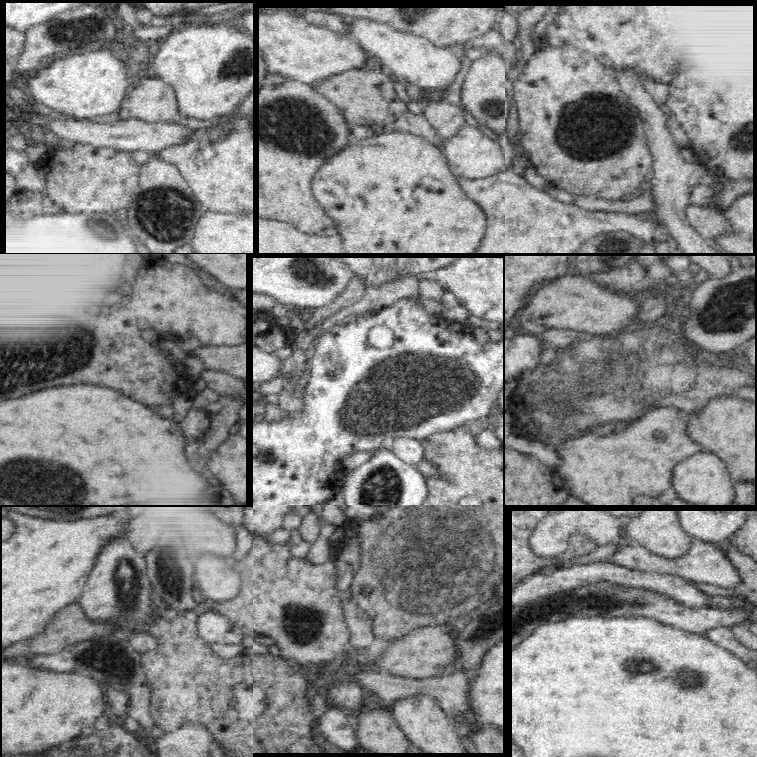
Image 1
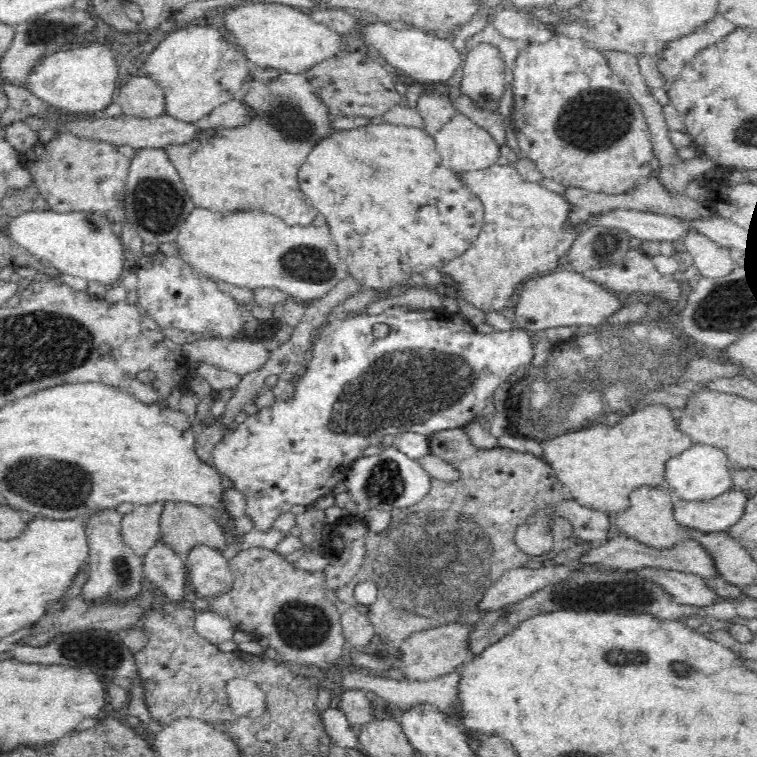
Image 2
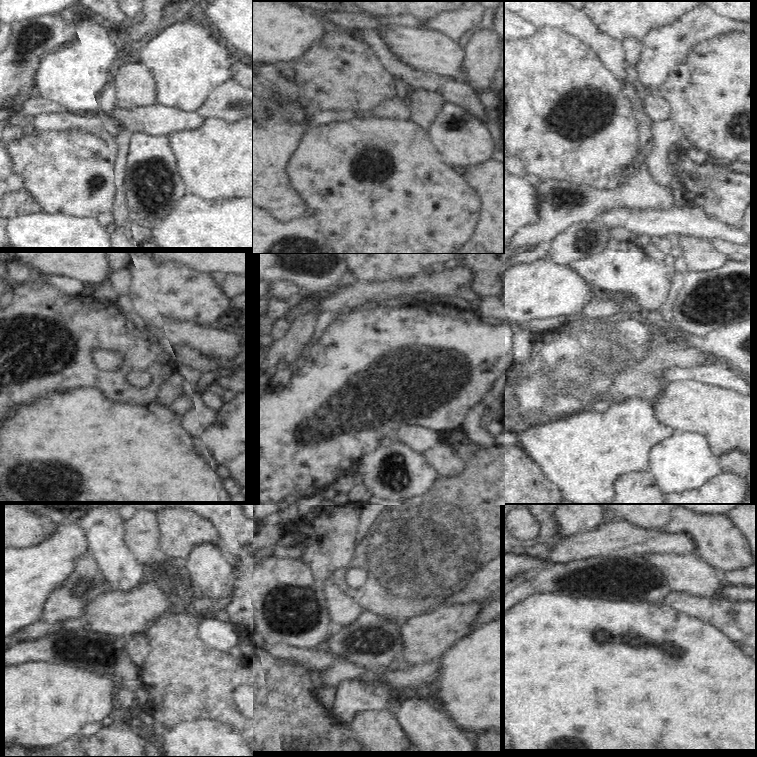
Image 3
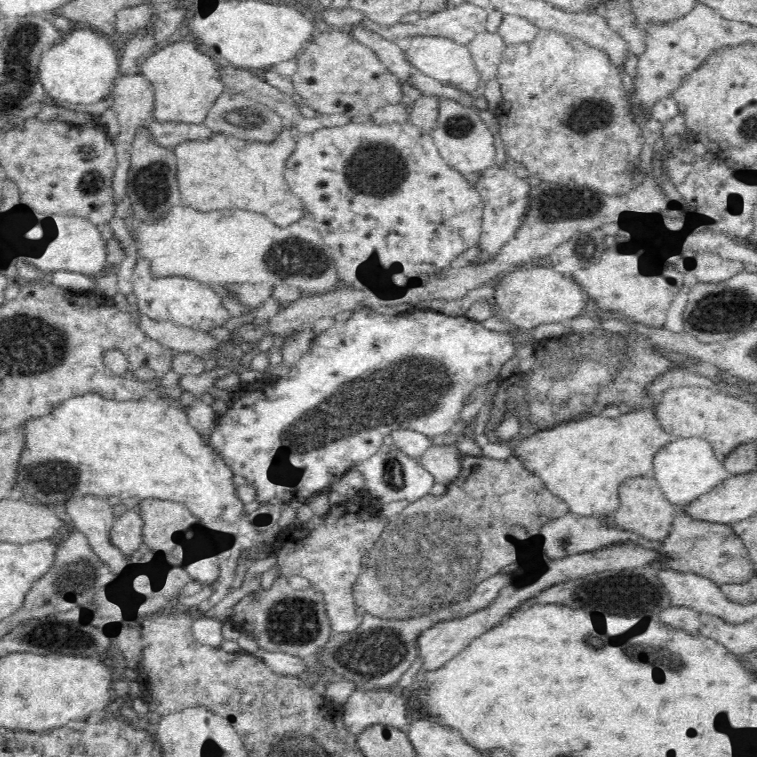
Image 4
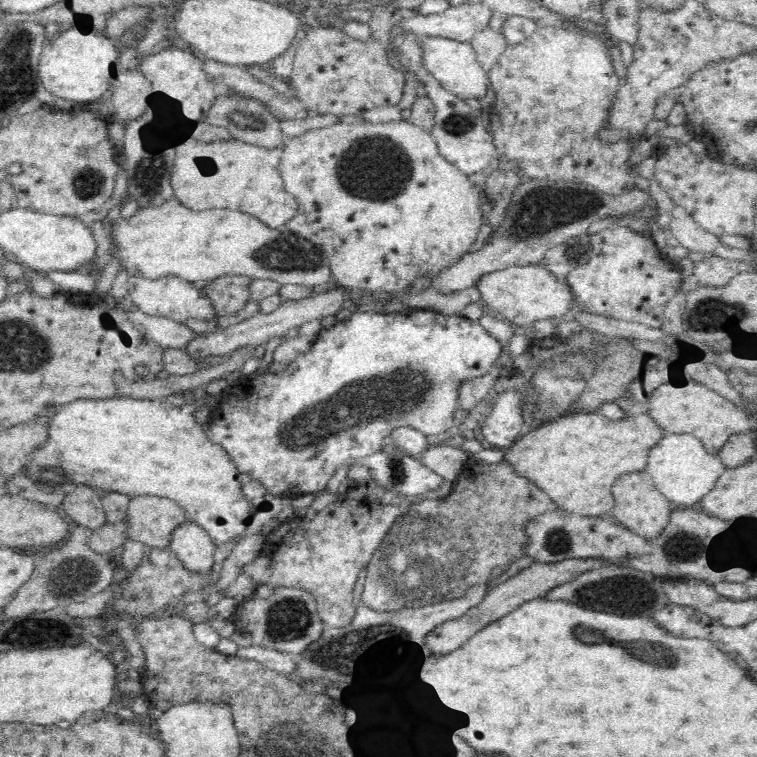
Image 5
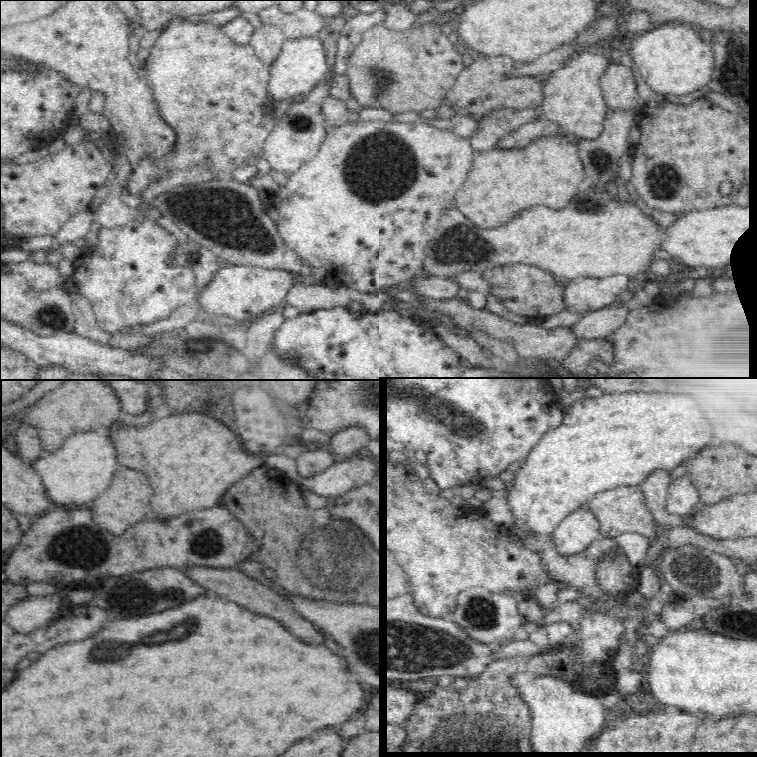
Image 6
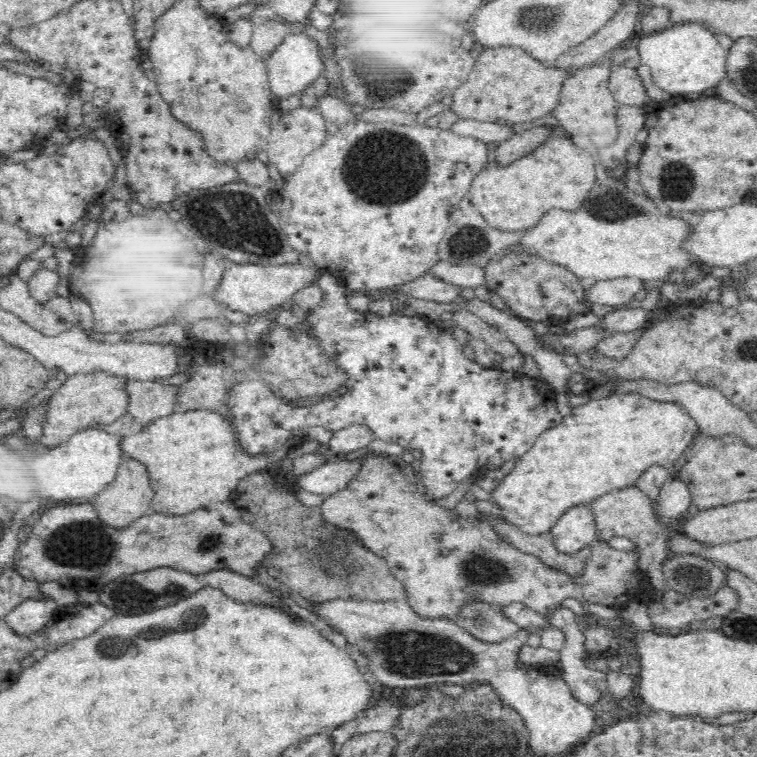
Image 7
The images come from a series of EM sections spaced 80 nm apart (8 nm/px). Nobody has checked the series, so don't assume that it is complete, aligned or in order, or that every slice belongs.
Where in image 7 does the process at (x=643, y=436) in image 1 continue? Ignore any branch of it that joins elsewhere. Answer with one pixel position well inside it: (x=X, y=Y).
(x=192, y=458)

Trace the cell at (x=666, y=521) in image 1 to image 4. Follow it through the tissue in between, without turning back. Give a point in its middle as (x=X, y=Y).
(x=643, y=508)

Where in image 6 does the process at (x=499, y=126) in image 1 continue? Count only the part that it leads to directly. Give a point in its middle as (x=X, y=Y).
(x=266, y=41)

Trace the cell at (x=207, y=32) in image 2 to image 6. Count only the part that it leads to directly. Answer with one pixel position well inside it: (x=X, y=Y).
(x=574, y=102)

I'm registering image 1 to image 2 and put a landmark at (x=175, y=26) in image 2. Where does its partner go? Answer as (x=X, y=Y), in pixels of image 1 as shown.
(x=180, y=29)

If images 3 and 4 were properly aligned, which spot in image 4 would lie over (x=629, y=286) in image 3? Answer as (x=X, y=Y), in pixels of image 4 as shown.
(x=639, y=295)

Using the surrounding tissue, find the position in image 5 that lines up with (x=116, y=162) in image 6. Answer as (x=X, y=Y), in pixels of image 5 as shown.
(x=640, y=162)

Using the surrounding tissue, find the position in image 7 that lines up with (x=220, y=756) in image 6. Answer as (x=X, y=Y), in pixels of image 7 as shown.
(x=218, y=754)

